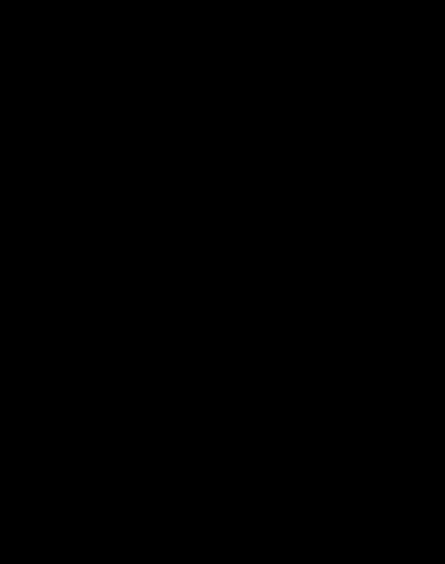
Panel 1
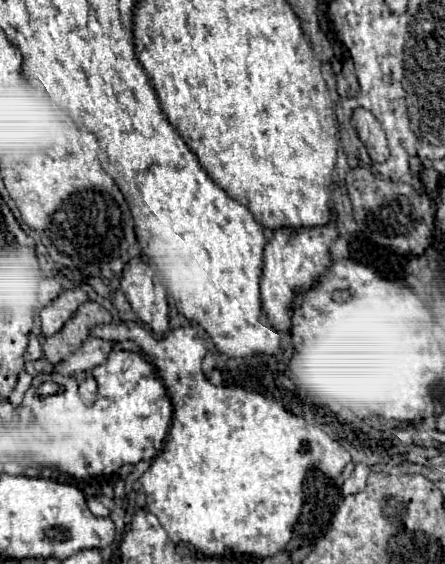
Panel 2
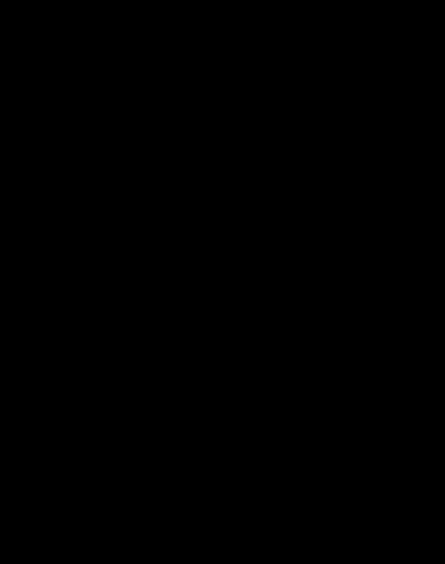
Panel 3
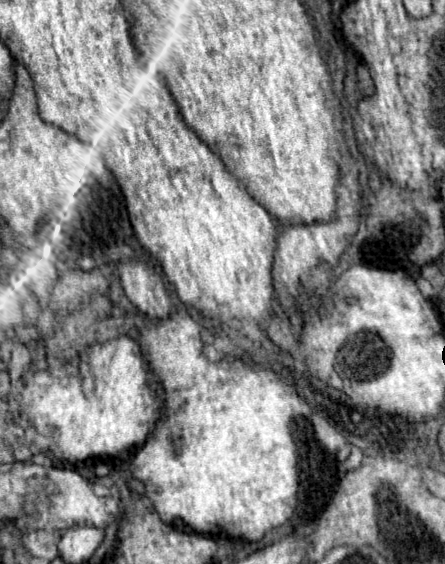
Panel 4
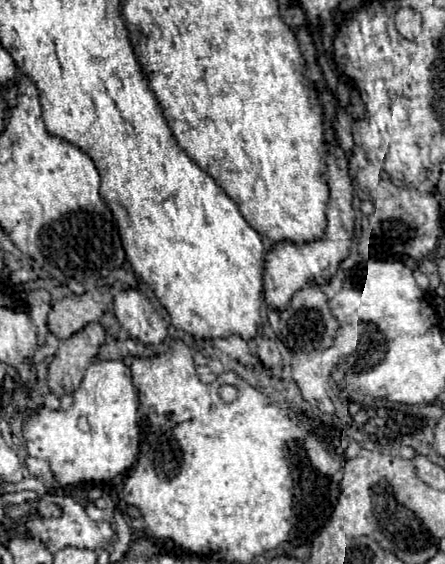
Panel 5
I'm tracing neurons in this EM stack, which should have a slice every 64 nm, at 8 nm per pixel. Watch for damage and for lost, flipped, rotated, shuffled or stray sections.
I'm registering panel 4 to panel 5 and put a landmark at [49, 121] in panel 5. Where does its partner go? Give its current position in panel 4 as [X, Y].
[47, 113]

